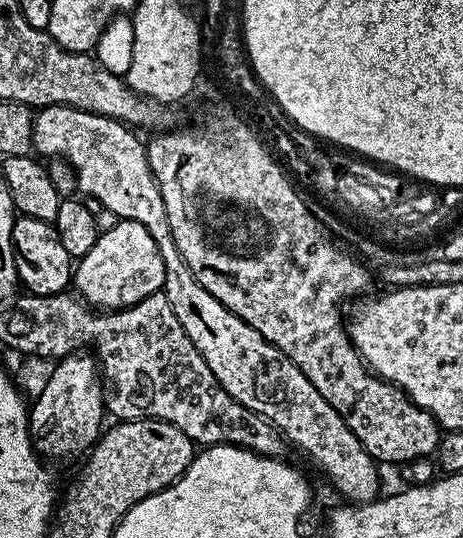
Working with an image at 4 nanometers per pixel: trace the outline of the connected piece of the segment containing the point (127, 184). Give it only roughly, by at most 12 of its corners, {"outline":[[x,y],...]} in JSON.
{"outline":[[41,107],[33,148],[81,196],[142,224],[162,294],[210,373],[349,504],[376,460],[258,329],[210,297],[170,233],[133,128]]}

